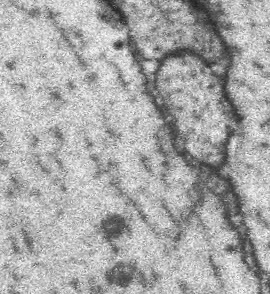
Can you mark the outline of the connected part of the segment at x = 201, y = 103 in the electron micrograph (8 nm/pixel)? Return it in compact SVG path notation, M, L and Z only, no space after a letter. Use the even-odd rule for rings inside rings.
M178 51L176 55L170 55L162 61L156 75L156 89L164 99L168 113L176 117L176 123L182 125L182 119L186 119L186 125L194 125L194 129L184 135L184 149L202 163L212 167L222 165L226 157L226 141L232 133L230 127L238 127L238 117L226 99L222 77L214 75L210 65L198 55L190 51Z

